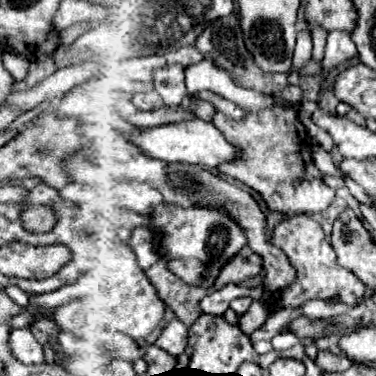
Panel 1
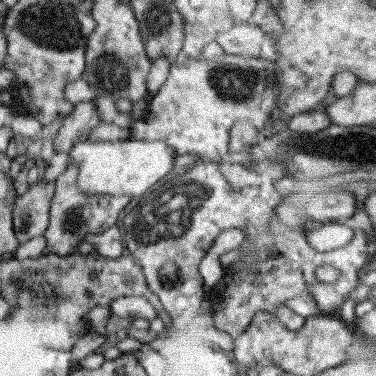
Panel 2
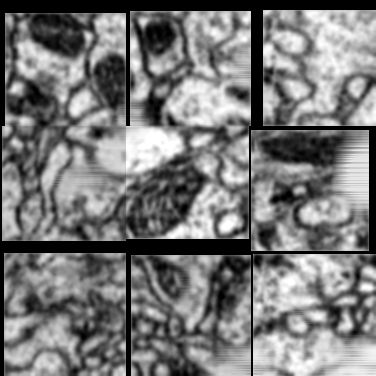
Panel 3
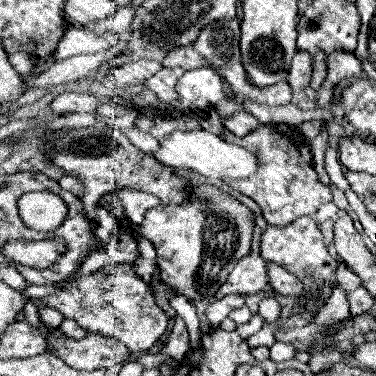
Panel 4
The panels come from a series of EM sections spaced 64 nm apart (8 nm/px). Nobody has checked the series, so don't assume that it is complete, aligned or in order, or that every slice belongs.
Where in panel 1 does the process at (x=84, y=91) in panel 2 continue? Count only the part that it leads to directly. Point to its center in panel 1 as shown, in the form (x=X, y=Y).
(x=304, y=39)

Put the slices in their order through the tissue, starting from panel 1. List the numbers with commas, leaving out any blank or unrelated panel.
1, 4, 3, 2

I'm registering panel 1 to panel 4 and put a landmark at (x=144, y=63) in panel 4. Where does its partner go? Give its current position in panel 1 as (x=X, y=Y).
(x=144, y=54)

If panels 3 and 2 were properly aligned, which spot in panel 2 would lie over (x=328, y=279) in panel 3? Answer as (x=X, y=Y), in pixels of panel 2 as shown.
(x=327, y=276)

